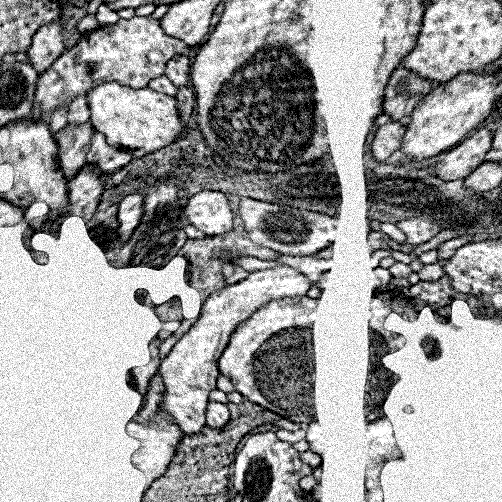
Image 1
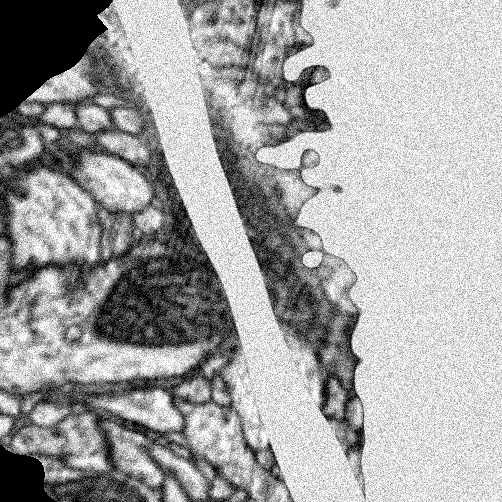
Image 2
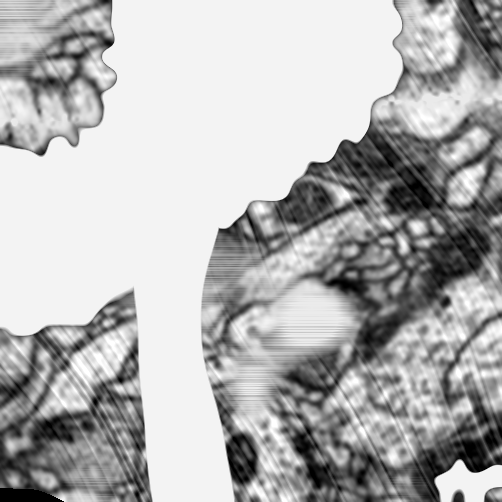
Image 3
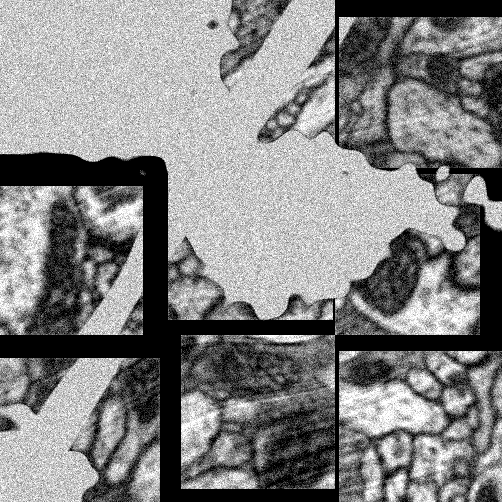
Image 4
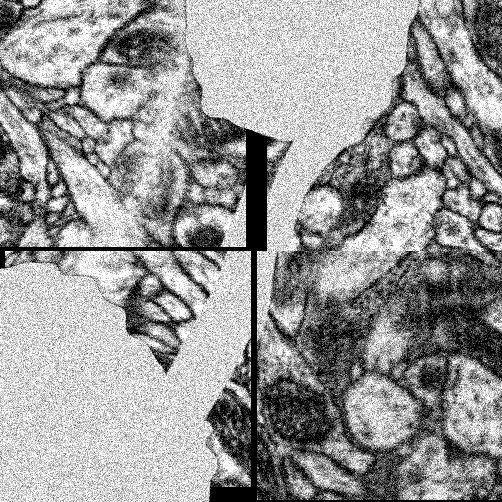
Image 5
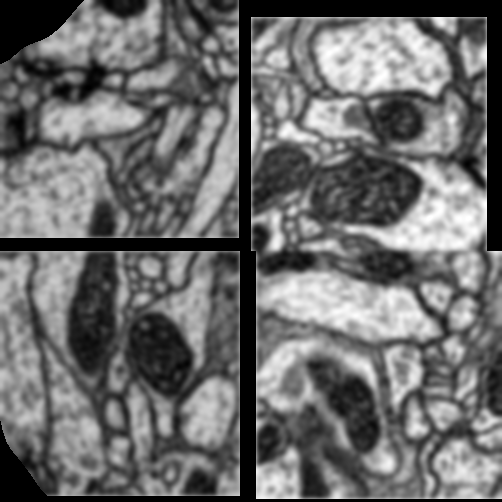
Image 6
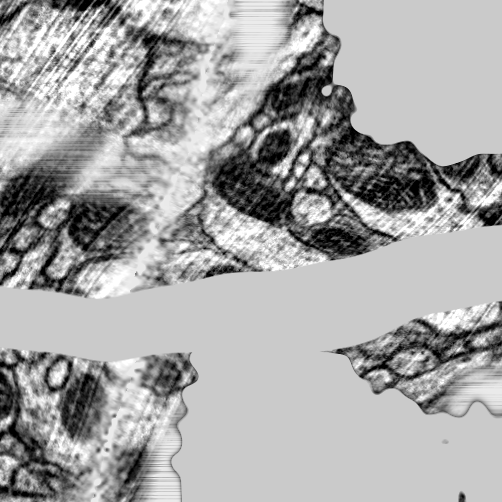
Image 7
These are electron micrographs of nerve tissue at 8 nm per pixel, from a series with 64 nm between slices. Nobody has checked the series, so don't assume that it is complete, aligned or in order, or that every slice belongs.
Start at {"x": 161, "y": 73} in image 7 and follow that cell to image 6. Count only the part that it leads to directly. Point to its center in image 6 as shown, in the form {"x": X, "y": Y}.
{"x": 113, "y": 149}

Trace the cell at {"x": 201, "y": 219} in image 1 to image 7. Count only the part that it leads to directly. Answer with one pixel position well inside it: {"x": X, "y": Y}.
{"x": 310, "y": 209}

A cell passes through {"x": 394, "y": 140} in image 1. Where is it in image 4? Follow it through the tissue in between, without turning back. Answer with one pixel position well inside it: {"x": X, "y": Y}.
{"x": 239, "y": 410}

